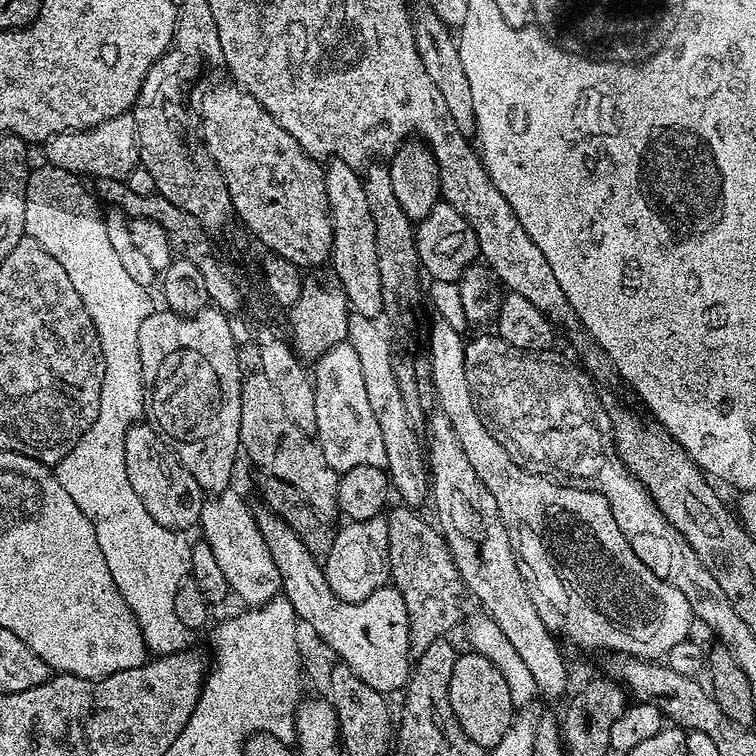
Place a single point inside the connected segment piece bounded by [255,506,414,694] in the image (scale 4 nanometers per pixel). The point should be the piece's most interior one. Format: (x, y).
(371, 636)

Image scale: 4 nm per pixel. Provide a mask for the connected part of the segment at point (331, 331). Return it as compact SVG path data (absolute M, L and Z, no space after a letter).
M317 266L311 269L302 282L302 294L298 294L298 302L294 302L294 306L287 309L286 312L288 328L292 331L292 336L290 335L292 351L304 362L315 362L318 358L322 358L322 354L326 354L326 350L330 350L334 346L347 341L349 315L350 309L346 298L346 290L342 286L338 274L328 266Z

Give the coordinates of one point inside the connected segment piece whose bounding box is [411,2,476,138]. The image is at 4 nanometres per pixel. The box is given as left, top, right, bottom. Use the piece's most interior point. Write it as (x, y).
(438, 47)

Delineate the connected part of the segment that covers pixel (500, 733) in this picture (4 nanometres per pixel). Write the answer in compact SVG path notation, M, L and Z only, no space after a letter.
M468 650L466 654L457 655L454 670L450 673L450 706L454 710L454 718L466 730L470 742L478 742L485 750L491 750L502 742L506 730L510 730L514 719L514 705L510 686L506 686L506 678L502 678L502 670L494 666L489 656Z

